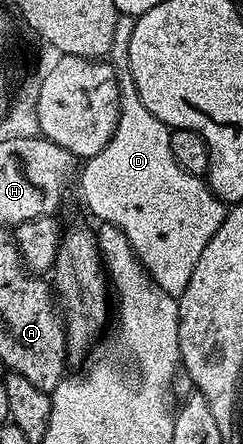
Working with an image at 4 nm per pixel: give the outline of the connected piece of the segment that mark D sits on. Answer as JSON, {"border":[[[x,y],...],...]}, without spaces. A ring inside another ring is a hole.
{"border":[[[121,56],[112,67],[119,84],[119,120],[107,148],[80,167],[81,198],[98,223],[119,228],[127,236],[153,282],[180,299],[199,256],[203,256],[203,248],[219,232],[227,206],[211,193],[204,177],[179,168],[175,156],[171,156],[170,127],[151,116],[139,100],[128,57]]]}

